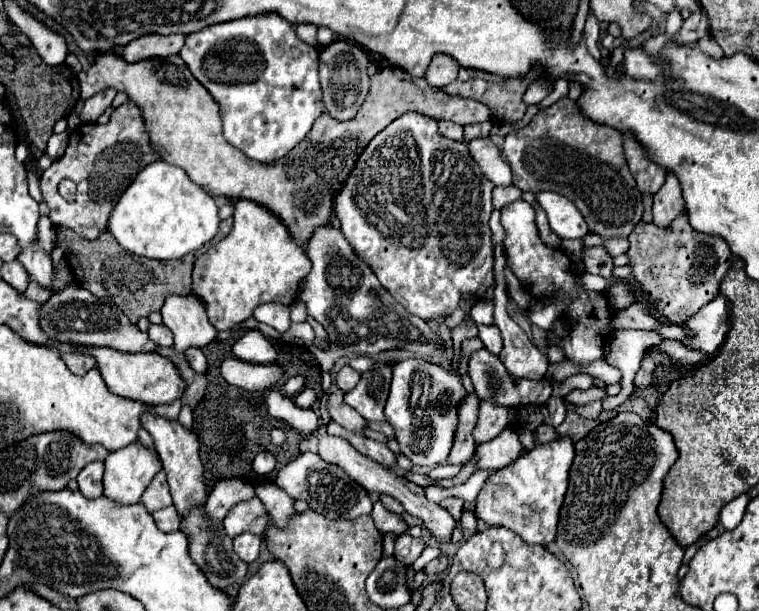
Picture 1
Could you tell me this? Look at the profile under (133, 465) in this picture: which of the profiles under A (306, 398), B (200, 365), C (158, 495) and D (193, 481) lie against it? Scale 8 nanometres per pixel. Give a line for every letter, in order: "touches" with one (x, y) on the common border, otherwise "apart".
A: apart
B: apart
C: touches (148, 485)
D: touches (161, 462)

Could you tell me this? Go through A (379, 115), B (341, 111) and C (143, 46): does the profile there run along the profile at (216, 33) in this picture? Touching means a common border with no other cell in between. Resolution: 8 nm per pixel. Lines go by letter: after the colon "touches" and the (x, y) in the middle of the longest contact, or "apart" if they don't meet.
A: touches (221, 120)
B: touches (320, 82)
C: touches (183, 45)

